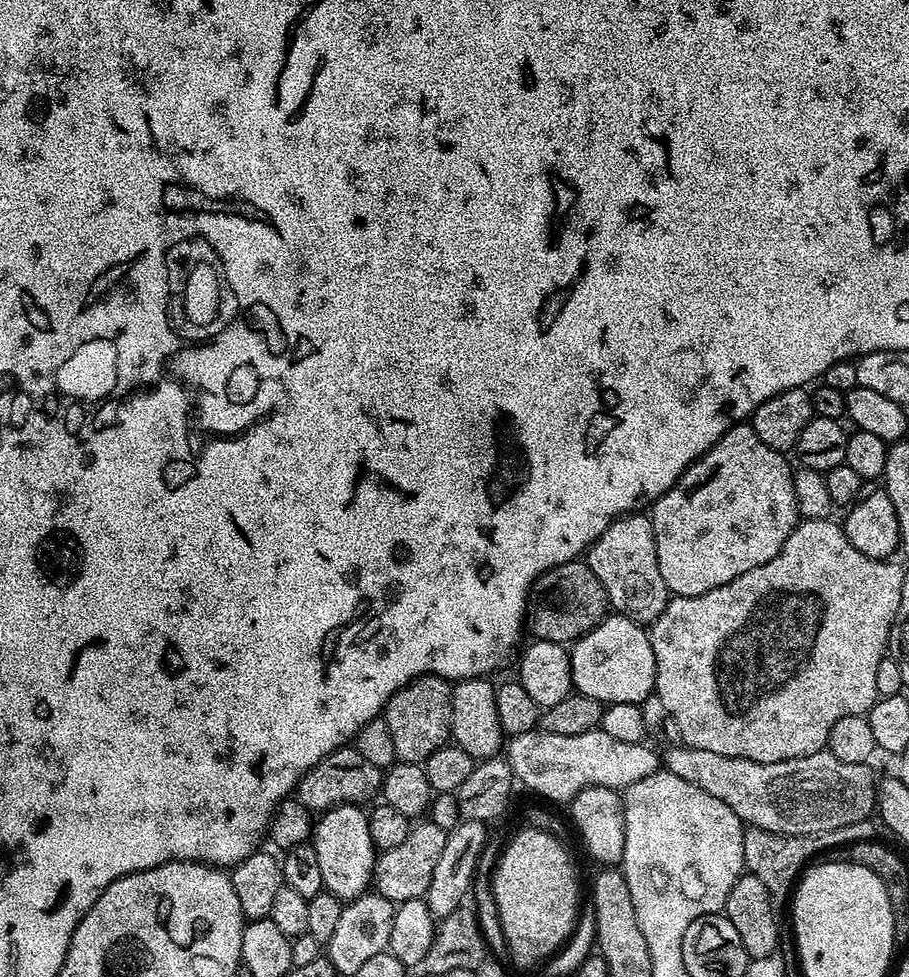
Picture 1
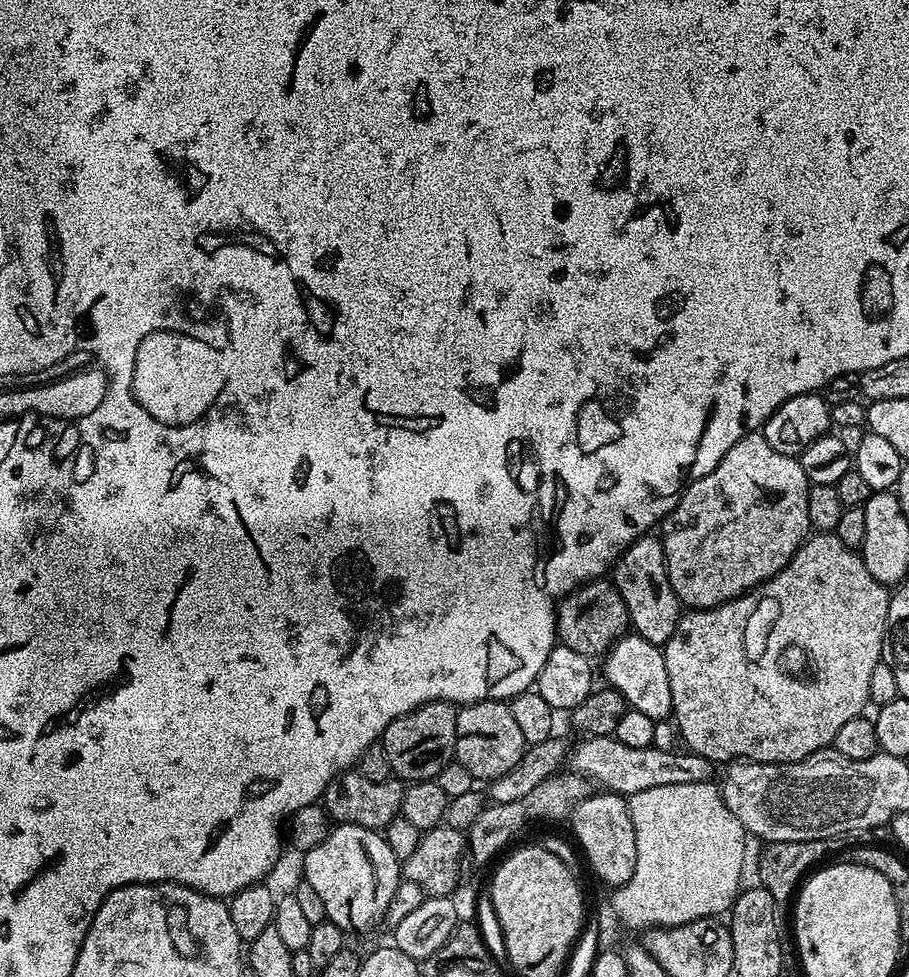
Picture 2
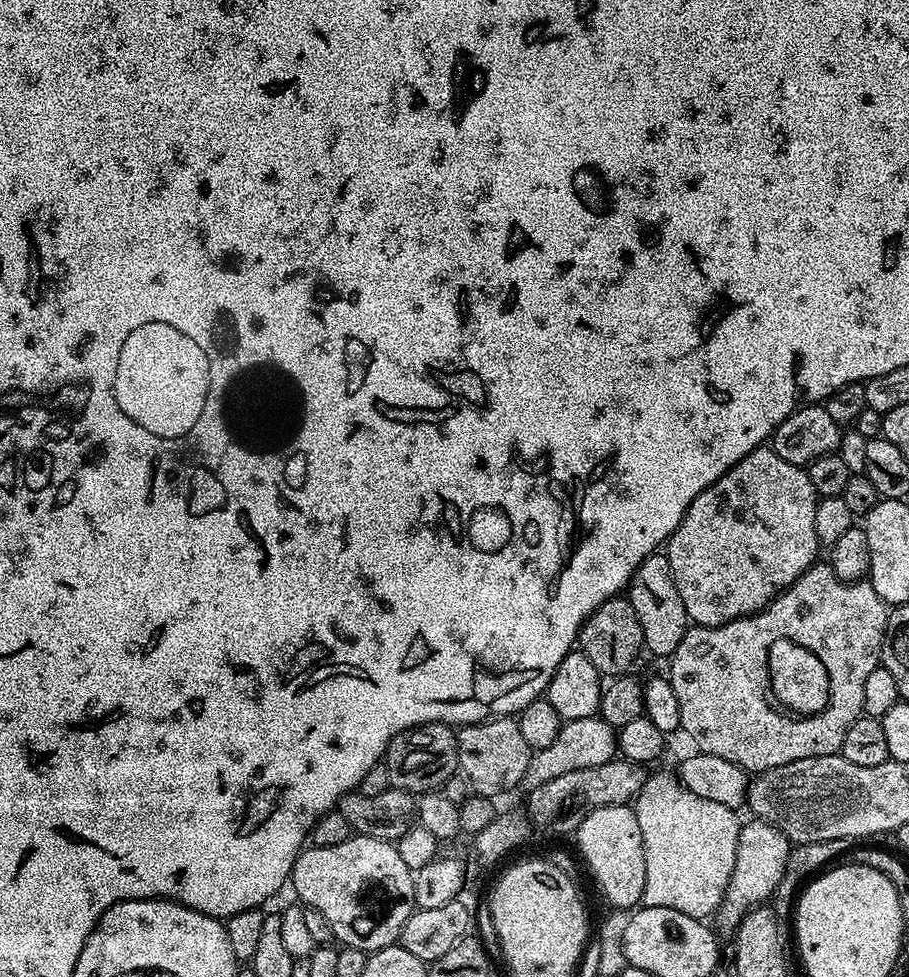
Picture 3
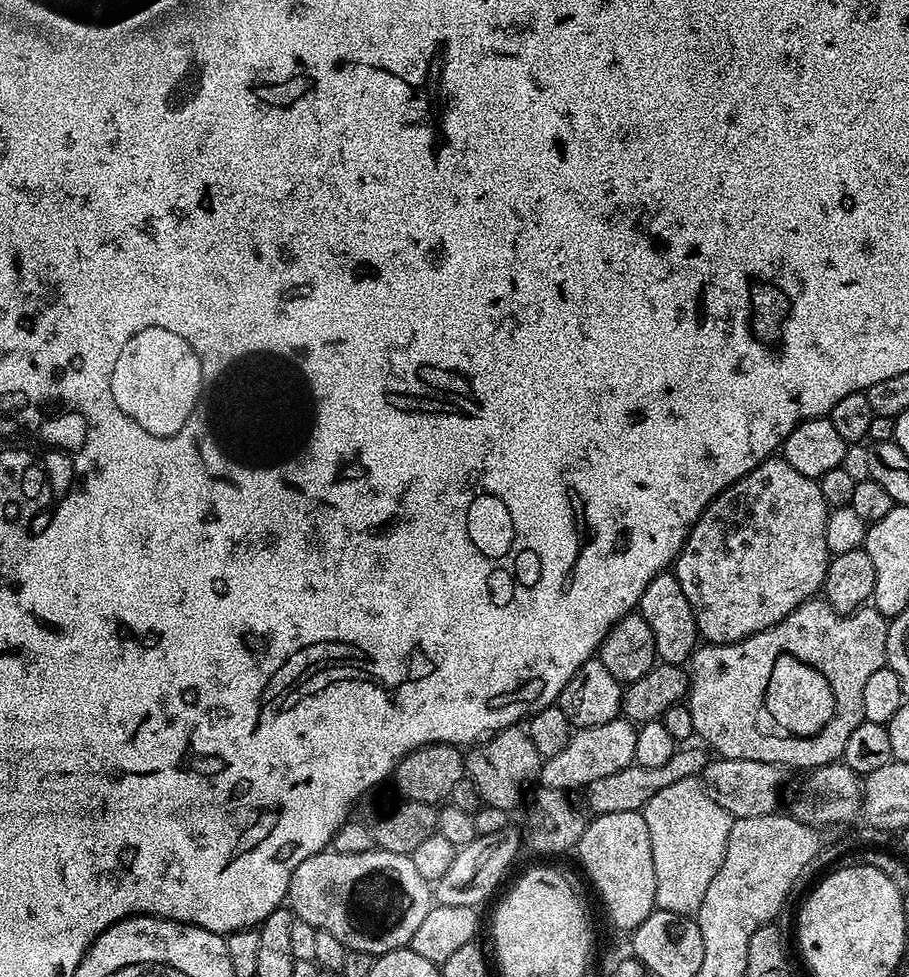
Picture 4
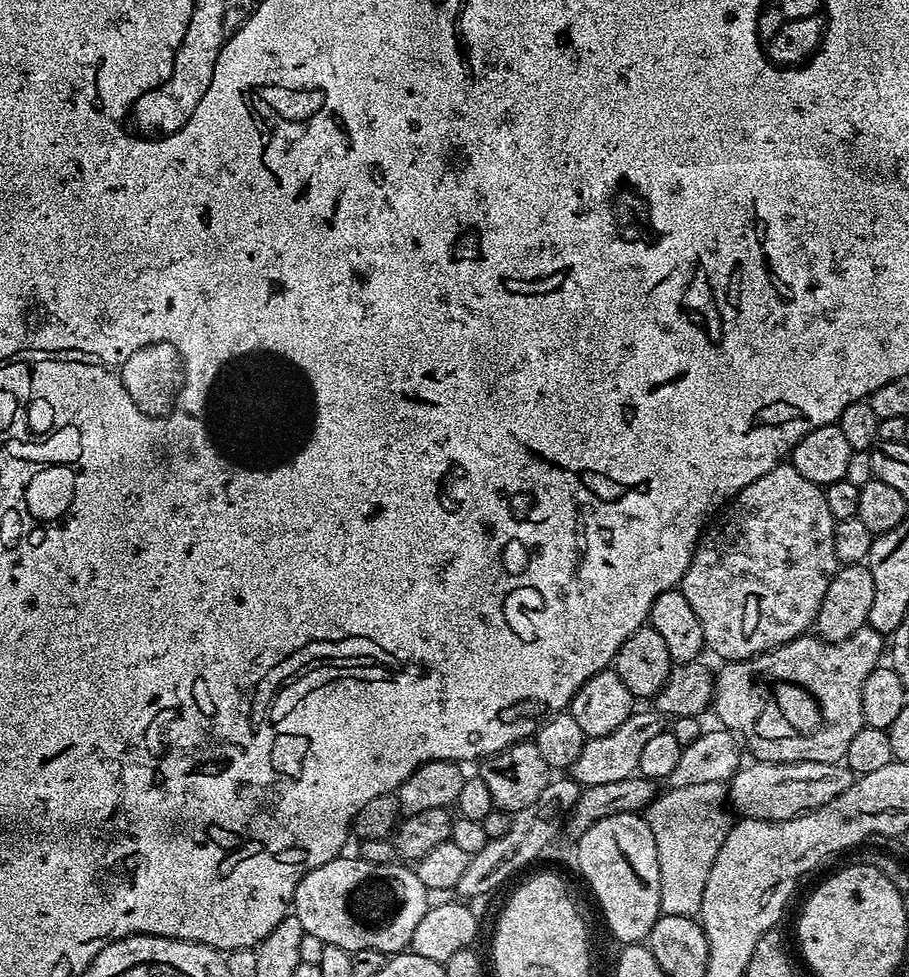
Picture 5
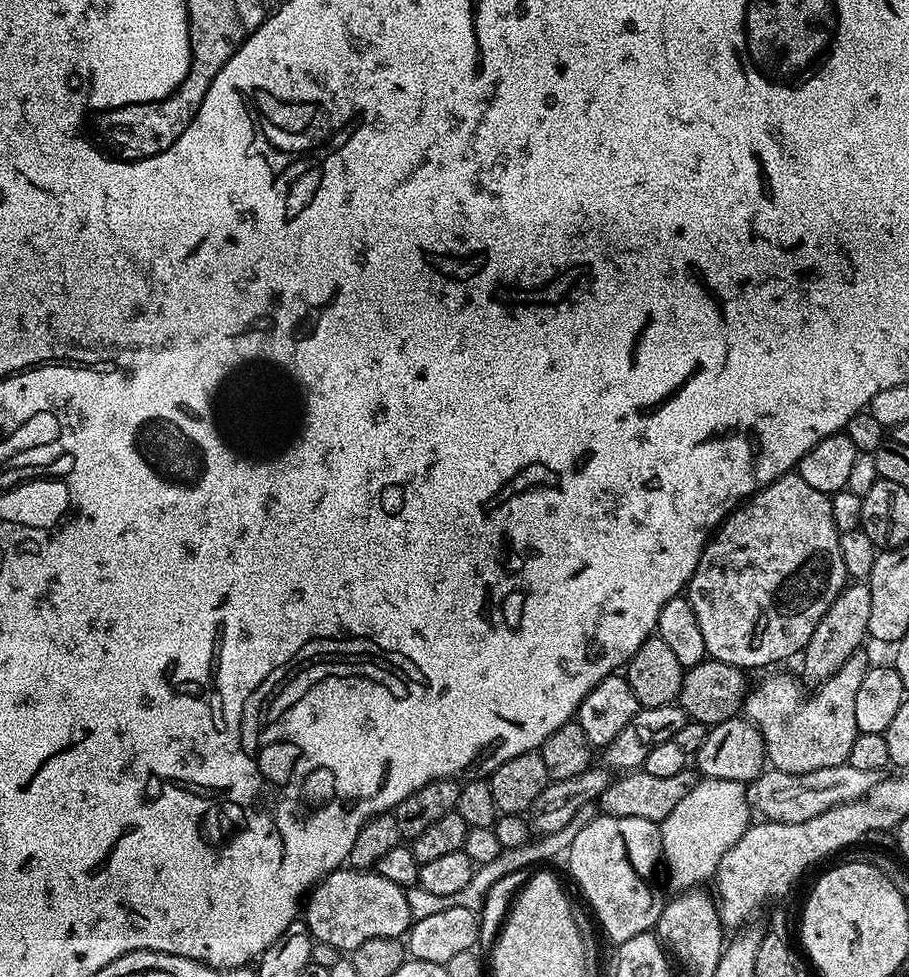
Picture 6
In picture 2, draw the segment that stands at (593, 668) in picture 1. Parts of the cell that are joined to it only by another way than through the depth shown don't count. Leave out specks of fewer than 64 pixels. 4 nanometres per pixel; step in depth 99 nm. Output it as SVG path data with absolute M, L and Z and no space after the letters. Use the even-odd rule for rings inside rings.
M625 634L603 657L605 681L617 688L624 696L629 709L646 714L646 718L663 722L672 716L670 698L670 674L666 674L666 658L661 645L646 642L646 638L635 634Z

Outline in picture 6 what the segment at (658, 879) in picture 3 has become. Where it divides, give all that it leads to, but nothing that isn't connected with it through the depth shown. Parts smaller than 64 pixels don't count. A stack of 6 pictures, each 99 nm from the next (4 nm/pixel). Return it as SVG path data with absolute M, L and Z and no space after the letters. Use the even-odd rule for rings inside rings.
M707 778L696 783L690 790L690 794L686 794L686 798L682 798L682 802L678 802L678 806L674 806L674 810L670 810L670 814L660 824L662 864L665 869L668 867L668 884L673 888L671 891L679 894L696 890L703 885L700 884L703 880L711 881L715 877L716 868L722 862L726 850L730 850L730 846L734 846L734 842L738 842L738 838L742 838L744 831L750 827L753 816L745 785L733 780L710 780Z

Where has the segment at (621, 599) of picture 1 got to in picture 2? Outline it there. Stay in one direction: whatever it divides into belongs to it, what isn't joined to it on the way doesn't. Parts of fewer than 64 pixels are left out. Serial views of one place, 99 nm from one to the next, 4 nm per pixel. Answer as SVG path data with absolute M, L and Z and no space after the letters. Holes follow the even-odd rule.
M652 534L642 536L625 548L611 569L610 579L618 594L622 594L622 602L626 602L631 631L646 638L646 642L662 646L678 626L682 605L674 594L674 586L670 586L663 543L654 537Z

